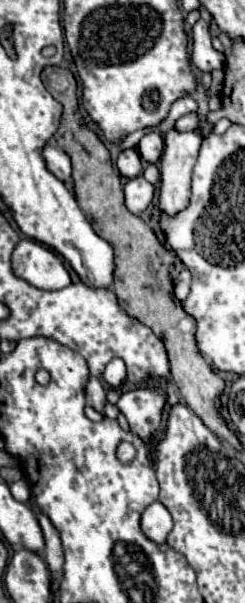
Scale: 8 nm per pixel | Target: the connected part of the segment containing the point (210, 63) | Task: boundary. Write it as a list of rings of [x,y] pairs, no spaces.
[[[198,20],[192,28],[192,62],[202,70],[202,72],[212,72],[216,68],[224,68],[224,54],[212,48],[212,38],[208,32],[208,22]]]

